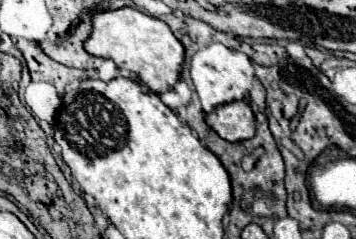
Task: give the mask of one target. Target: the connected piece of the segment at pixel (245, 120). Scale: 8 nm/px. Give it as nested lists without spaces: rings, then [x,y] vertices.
[[[242,100],[216,106],[216,110],[206,114],[206,124],[228,142],[248,140],[254,136],[254,130],[256,130],[254,112]]]

